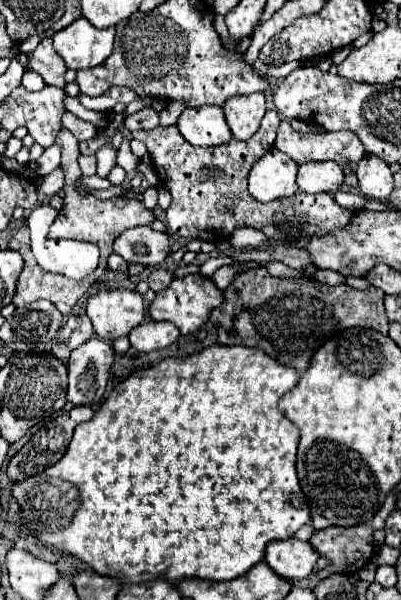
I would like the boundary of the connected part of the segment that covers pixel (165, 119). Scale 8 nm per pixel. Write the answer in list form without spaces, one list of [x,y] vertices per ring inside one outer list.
[[[168,102],[168,108],[160,112],[160,126],[172,126],[176,124],[178,116],[180,116],[180,110],[184,110],[186,104],[180,104],[180,102]]]

